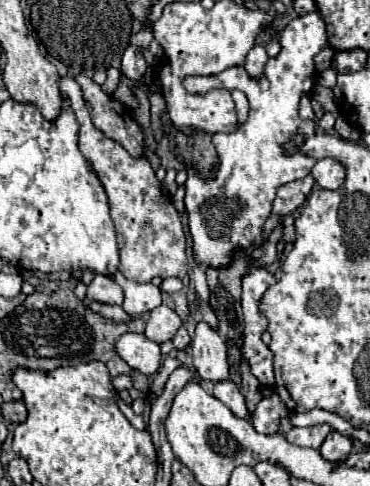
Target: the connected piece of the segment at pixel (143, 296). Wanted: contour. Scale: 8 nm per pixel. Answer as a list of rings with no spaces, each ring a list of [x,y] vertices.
[[[119,271],[115,273],[115,282],[123,288],[123,294],[125,294],[121,308],[131,318],[139,318],[145,312],[161,306],[161,290],[155,284],[151,284],[151,282],[147,282],[147,284],[131,282]]]

